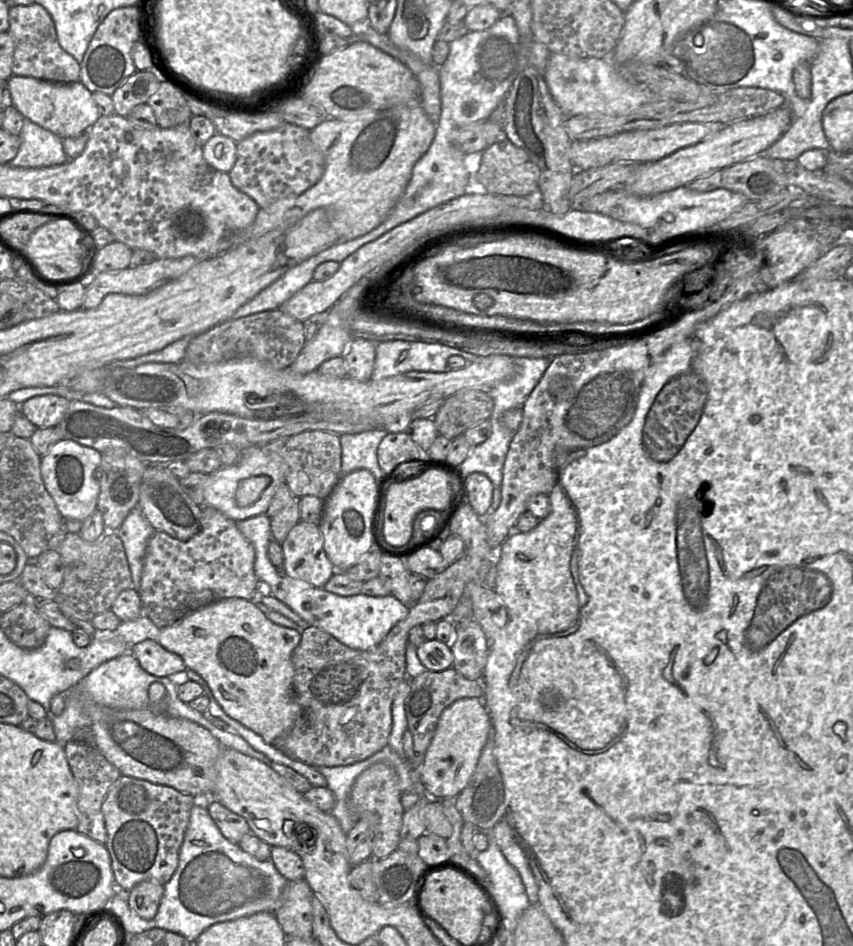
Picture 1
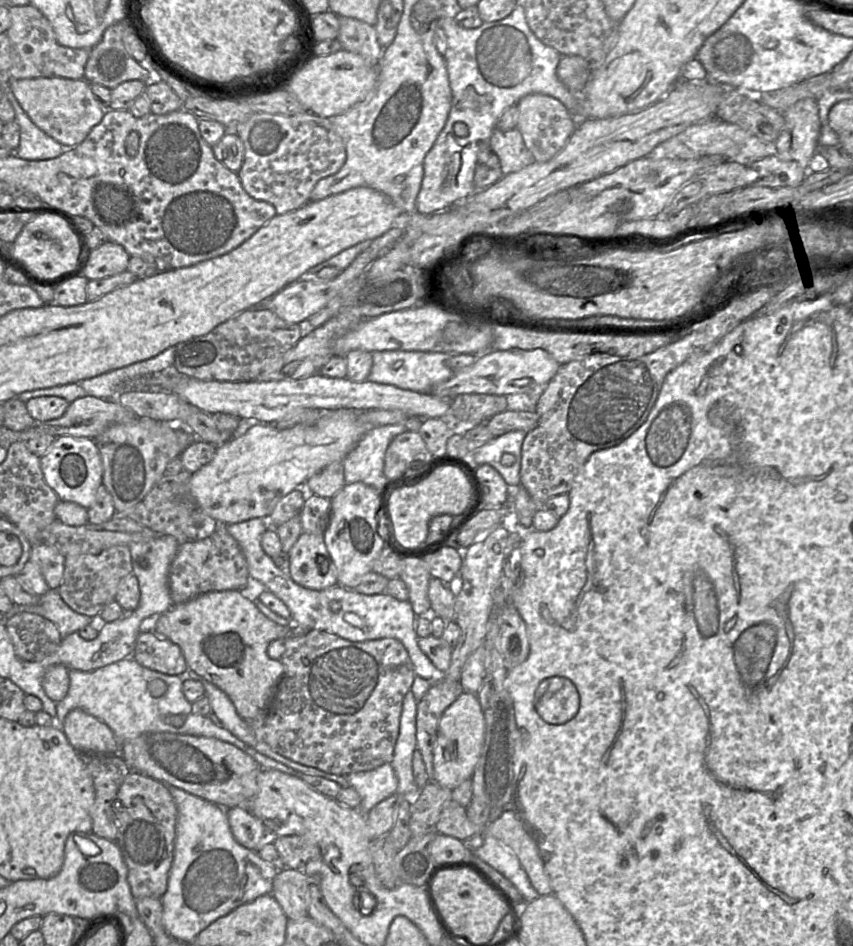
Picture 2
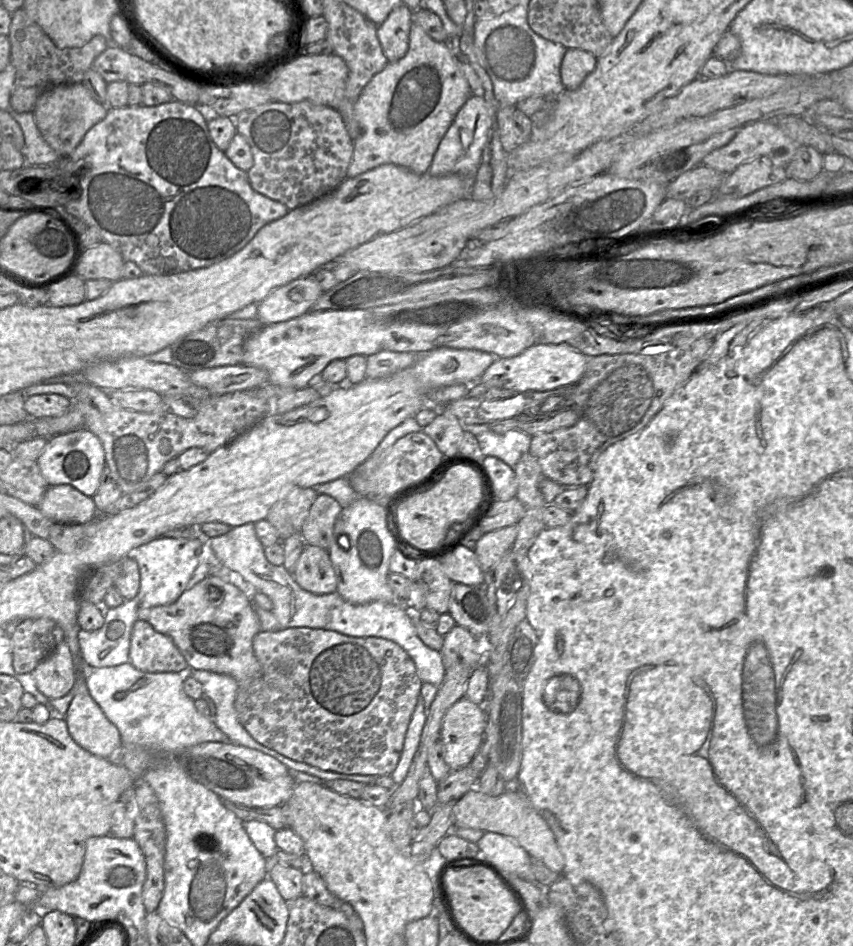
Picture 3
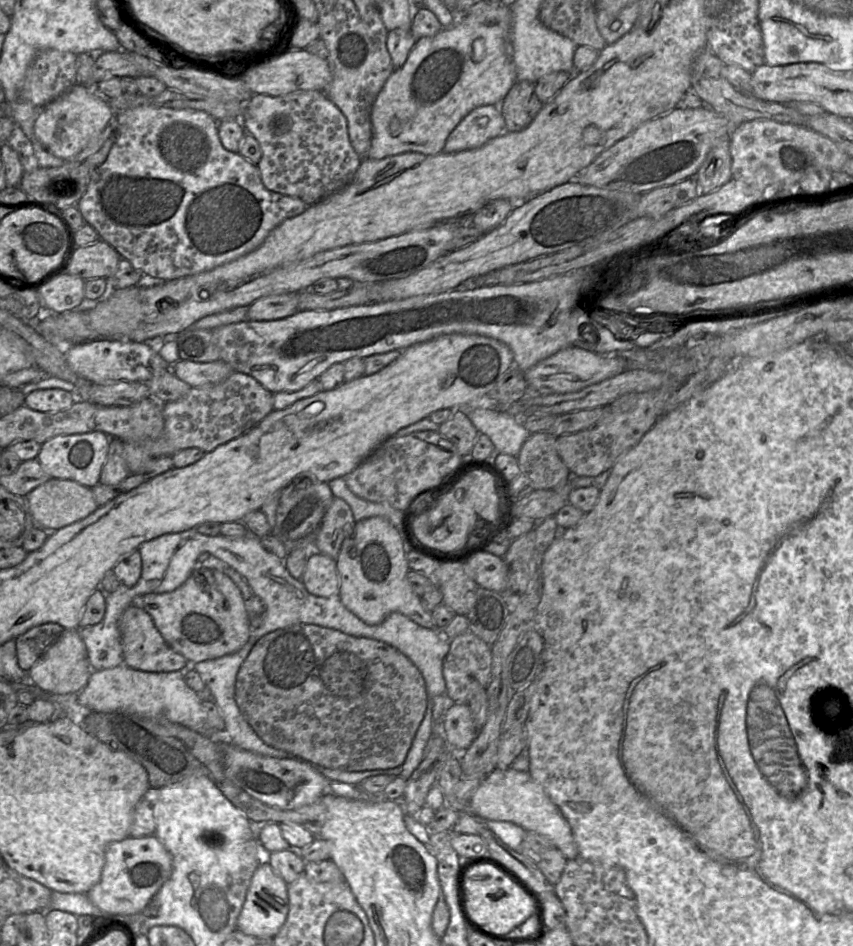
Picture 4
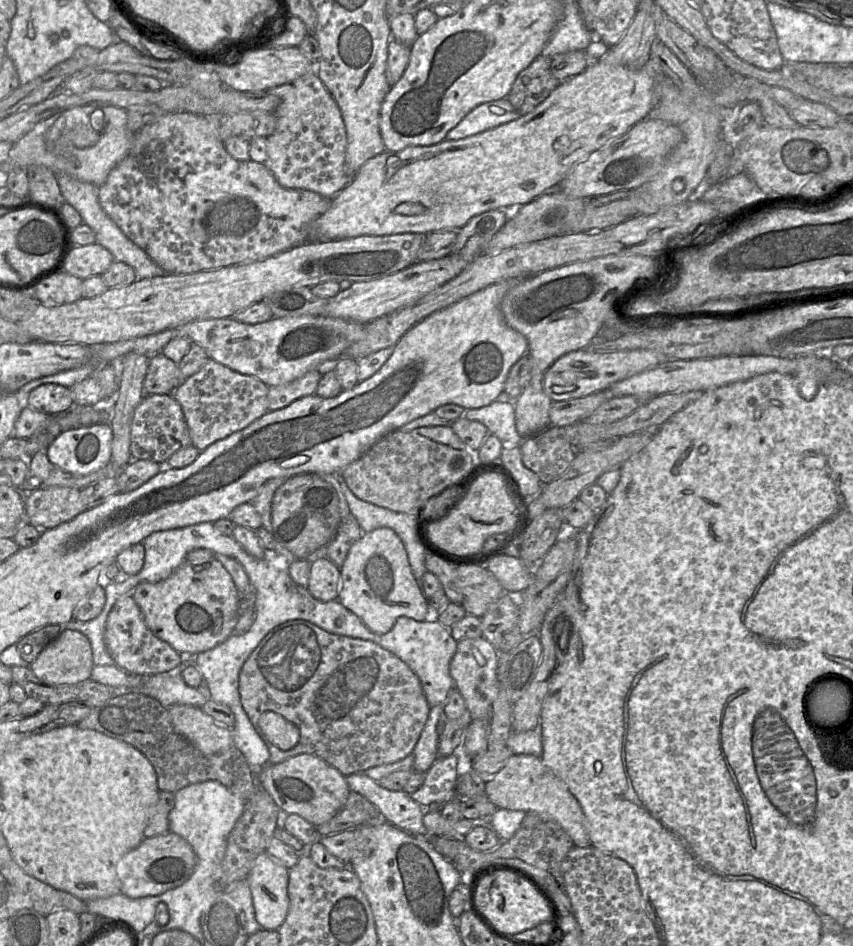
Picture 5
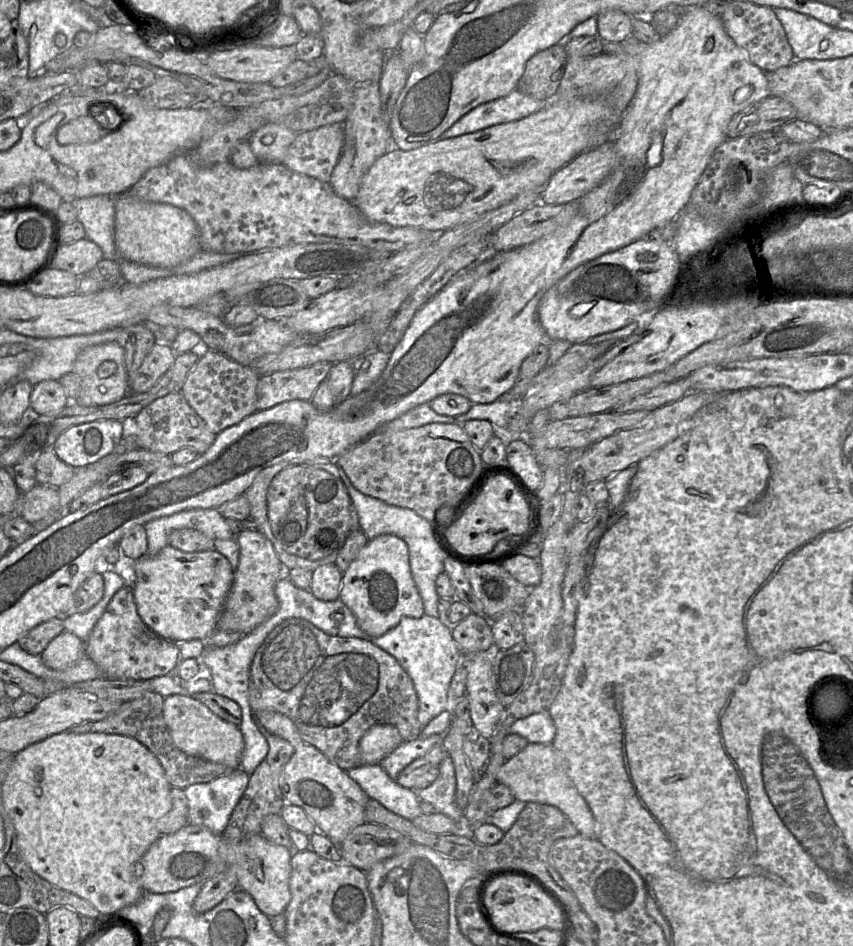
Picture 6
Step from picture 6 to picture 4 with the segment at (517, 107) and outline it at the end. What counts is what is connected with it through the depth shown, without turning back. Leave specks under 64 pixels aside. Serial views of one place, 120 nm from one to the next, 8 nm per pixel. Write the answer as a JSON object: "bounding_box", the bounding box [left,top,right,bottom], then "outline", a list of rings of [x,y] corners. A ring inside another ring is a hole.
{"bounding_box":[443,105,506,153],"outline":[[[483,105],[470,111],[448,136],[443,152],[456,153],[476,149],[506,132],[506,124],[497,105]]]}

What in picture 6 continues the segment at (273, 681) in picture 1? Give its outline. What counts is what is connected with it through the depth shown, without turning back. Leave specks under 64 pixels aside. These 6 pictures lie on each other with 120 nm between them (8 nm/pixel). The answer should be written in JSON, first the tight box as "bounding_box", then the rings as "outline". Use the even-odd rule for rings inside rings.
{"bounding_box":[132,545,234,643],"outline":[[[166,545],[158,553],[135,560],[136,580],[132,587],[137,612],[144,624],[158,636],[175,643],[191,639],[206,640],[216,630],[216,622],[234,578],[233,568],[225,556],[215,549],[183,552]]]}

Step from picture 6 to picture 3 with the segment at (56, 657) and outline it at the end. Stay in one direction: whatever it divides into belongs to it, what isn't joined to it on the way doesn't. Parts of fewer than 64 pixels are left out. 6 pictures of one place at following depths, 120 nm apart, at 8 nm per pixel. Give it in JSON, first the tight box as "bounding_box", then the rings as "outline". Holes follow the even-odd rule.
{"bounding_box":[33,640,76,699],"outline":[[[63,640],[33,671],[38,690],[48,699],[62,698],[76,682],[76,670],[69,646]]]}

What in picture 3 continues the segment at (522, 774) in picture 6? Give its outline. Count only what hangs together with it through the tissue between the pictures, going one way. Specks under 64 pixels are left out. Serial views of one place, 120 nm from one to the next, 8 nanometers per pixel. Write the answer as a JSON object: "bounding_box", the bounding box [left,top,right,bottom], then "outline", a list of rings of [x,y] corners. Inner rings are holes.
{"bounding_box":[453,789,564,873],"outline":[[[472,789],[455,802],[453,814],[455,827],[493,832],[512,838],[529,854],[530,858],[542,861],[554,872],[562,873],[564,858],[554,833],[522,790],[505,791],[499,796],[492,797],[478,789]]]}

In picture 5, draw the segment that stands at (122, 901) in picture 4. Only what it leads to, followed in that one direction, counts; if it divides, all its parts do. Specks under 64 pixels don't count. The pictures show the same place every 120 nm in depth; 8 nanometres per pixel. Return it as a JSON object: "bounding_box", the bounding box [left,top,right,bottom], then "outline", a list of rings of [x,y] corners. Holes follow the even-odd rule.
{"bounding_box":[117,831,197,898],"outline":[[[170,831],[145,838],[135,849],[126,853],[117,864],[121,883],[120,893],[129,898],[160,895],[187,881],[195,870],[197,857],[190,844]]]}

